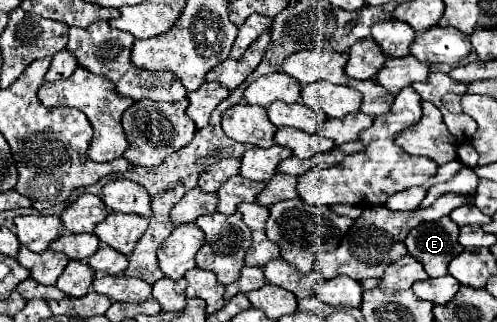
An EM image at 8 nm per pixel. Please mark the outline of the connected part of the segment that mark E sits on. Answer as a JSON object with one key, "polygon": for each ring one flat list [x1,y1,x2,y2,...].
{"polygon":[[442,217,440,221,430,221,430,223,418,225,416,229,412,229,412,231,408,233,408,237,404,239,404,245,406,245,408,253,410,253,416,261,420,261,420,263,424,265,424,269,426,269,426,273,428,273,430,277,444,277,444,275,448,273,448,271,446,271,448,263,450,263,456,255,460,255,462,249,464,249,464,247,458,243,458,225,456,225,450,217]]}

